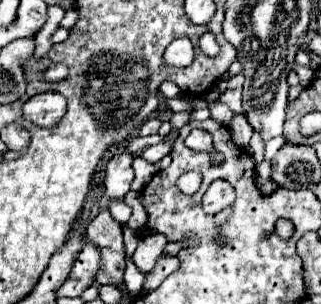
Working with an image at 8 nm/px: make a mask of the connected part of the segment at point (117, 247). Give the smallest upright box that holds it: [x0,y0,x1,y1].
[86,210,125,287]

